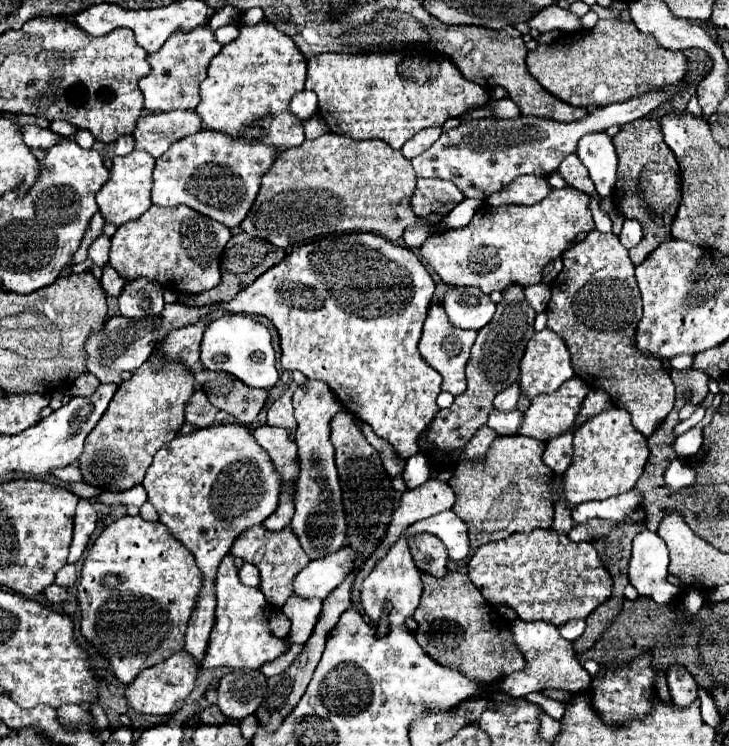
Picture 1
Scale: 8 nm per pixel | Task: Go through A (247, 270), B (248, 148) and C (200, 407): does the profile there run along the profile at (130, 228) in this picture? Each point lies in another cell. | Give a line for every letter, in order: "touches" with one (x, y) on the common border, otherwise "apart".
A: touches (220, 273)
B: touches (196, 211)
C: apart

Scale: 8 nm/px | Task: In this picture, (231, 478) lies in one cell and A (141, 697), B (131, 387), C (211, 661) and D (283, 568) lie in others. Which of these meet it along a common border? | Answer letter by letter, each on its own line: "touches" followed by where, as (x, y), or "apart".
A: touches (191, 658)
B: touches (154, 456)
C: touches (214, 608)
D: touches (240, 534)

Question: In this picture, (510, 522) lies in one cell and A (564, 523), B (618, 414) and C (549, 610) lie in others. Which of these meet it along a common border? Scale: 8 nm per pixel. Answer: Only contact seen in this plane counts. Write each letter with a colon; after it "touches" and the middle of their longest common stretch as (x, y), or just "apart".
A: touches (553, 515)
B: touches (550, 490)
C: touches (510, 535)

